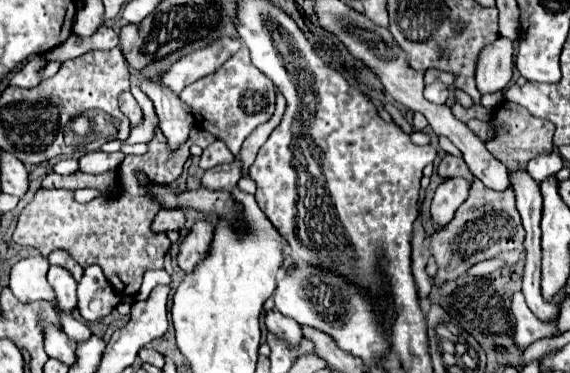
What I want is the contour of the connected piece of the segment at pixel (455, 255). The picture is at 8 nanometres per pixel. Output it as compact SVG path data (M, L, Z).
M446 154L442 158L442 162L438 166L438 174L444 180L458 176L458 178L466 178L472 182L468 198L456 210L454 218L446 226L434 226L434 232L430 234L430 248L432 248L432 256L436 260L436 266L438 266L434 284L442 286L442 284L466 274L474 264L478 264L482 260L496 258L498 254L508 252L508 250L520 250L522 242L524 242L524 228L522 228L520 214L516 210L516 196L514 196L512 184L502 192L490 190L466 168L464 158L454 158L450 154Z

